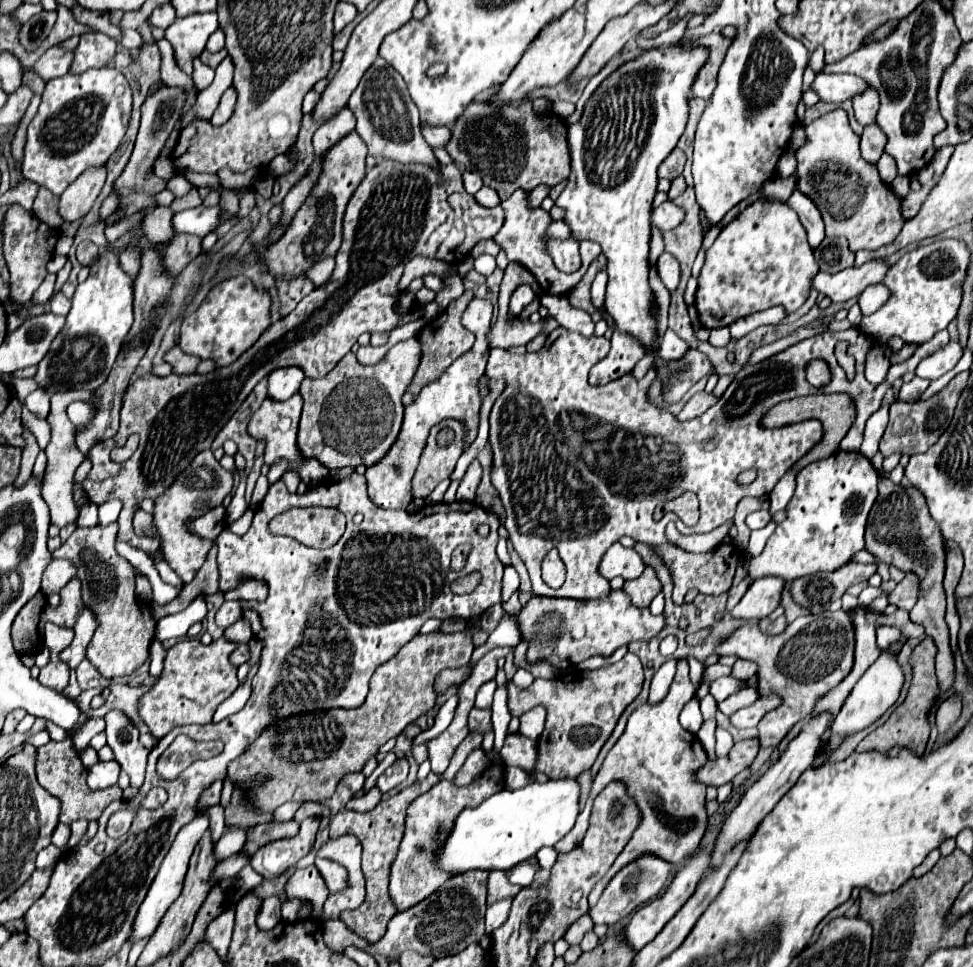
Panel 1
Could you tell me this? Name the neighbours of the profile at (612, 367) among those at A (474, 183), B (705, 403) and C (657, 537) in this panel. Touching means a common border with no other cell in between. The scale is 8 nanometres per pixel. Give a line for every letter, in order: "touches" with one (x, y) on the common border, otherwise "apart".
A: apart
B: apart
C: touches (595, 364)

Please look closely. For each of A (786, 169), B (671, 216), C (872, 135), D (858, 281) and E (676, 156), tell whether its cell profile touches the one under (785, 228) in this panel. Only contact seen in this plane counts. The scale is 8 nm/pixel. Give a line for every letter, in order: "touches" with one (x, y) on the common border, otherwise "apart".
A: apart
B: apart
C: apart
D: touches (812, 279)
E: apart

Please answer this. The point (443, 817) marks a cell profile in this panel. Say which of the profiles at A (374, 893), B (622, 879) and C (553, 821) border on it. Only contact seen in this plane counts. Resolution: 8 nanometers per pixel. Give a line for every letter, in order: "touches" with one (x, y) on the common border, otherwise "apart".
A: touches (401, 841)
B: apart
C: touches (453, 827)

